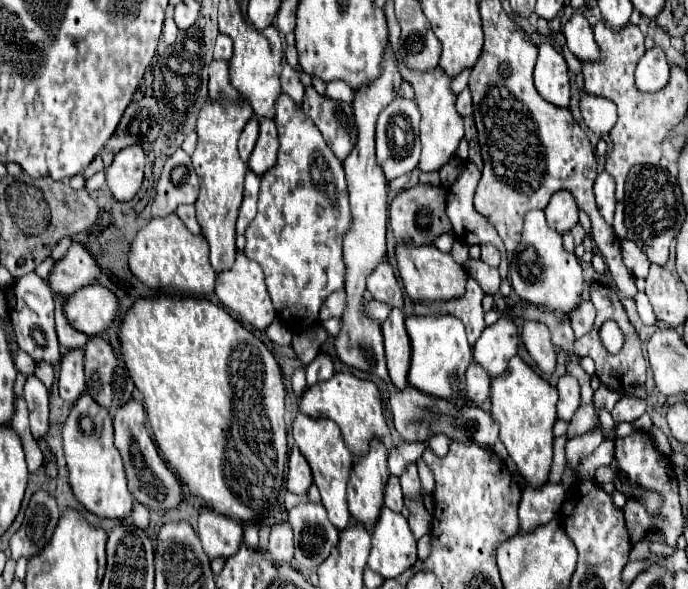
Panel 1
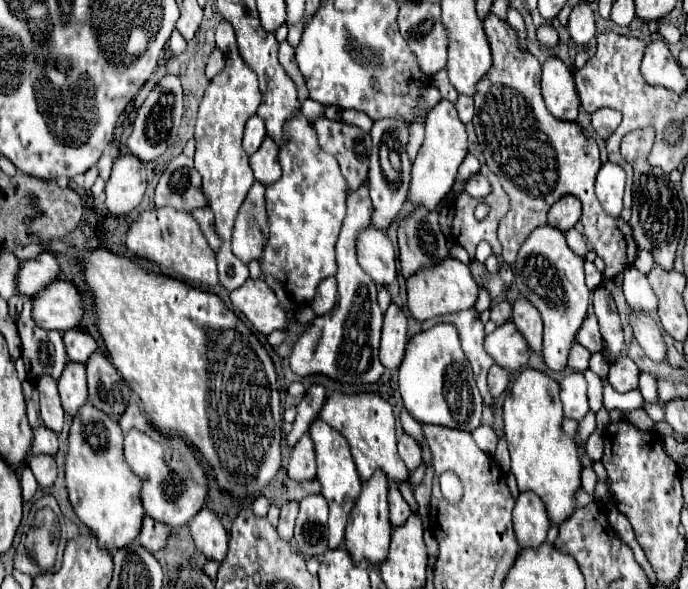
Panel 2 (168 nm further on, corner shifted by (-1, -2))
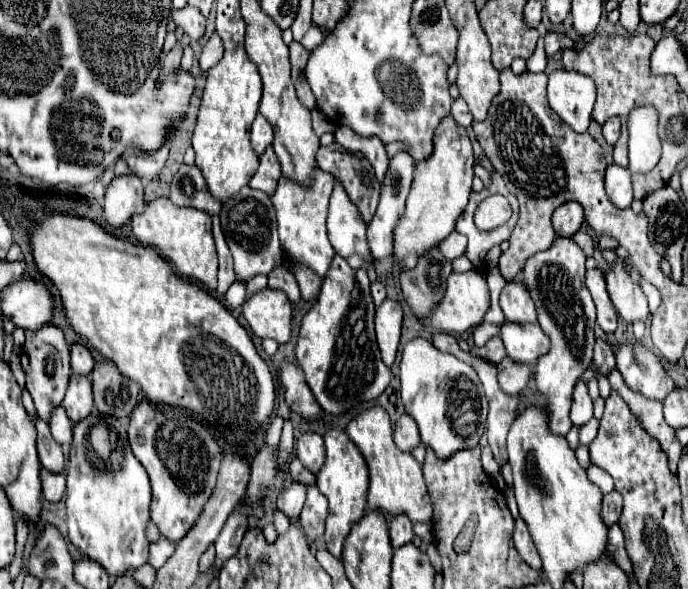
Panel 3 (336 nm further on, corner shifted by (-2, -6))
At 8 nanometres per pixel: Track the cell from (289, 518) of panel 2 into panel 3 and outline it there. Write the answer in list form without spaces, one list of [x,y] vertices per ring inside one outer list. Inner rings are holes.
[[[295,481],[285,483],[285,487],[277,497],[277,509],[283,511],[291,521],[295,521],[303,509],[303,503],[305,503],[305,485]]]

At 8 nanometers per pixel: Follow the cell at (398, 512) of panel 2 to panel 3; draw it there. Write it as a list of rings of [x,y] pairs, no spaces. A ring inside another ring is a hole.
[[[397,517],[397,521],[389,521],[389,537],[395,549],[413,543],[415,533],[413,533],[411,521],[405,521],[405,517]]]

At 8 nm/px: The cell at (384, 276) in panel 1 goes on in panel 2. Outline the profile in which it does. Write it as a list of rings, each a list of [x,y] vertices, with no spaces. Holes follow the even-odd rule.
[[[368,227],[364,233],[360,233],[358,261],[376,285],[388,287],[396,281],[396,255],[384,231]]]

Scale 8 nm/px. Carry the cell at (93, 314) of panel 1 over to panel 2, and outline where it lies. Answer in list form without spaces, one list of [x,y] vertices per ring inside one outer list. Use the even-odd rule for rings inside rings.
[[[56,281],[48,289],[34,295],[34,317],[44,329],[78,329],[82,325],[82,315],[82,293],[70,281]]]

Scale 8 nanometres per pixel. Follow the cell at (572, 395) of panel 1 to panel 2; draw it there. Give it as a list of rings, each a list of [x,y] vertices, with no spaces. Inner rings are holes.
[[[570,373],[560,383],[560,399],[564,405],[564,417],[580,421],[588,413],[586,381],[582,373]]]

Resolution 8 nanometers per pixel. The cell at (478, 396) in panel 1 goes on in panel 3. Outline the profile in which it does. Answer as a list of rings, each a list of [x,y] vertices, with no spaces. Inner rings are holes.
[[[505,357],[497,365],[497,371],[499,371],[499,385],[501,385],[501,389],[505,389],[505,393],[511,393],[511,395],[521,393],[525,389],[527,381],[533,375],[533,367],[531,365],[523,365],[523,363],[511,361],[509,357]]]

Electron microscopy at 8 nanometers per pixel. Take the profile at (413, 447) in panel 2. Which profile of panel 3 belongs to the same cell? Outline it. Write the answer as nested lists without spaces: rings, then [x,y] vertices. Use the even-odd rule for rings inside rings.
[[[403,413],[397,423],[395,423],[395,445],[401,451],[411,451],[413,447],[417,447],[419,441],[419,429],[417,423],[413,421],[413,417],[409,417],[407,413]]]

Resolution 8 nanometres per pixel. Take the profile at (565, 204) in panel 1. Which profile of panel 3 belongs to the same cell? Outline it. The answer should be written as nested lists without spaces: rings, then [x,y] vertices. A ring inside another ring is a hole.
[[[577,201],[563,203],[553,213],[553,227],[559,237],[571,237],[583,223],[583,207]]]

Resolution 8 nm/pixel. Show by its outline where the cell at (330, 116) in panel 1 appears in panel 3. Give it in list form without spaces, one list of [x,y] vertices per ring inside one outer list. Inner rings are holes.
[[[321,147],[317,153],[317,165],[341,179],[347,195],[357,205],[363,221],[369,225],[381,195],[381,185],[377,177],[373,177],[369,161],[365,161],[359,153],[349,153],[339,147]]]

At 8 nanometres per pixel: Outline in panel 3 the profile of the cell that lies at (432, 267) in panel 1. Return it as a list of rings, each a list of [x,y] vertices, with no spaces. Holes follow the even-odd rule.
[[[481,271],[451,273],[445,297],[441,299],[441,305],[437,305],[437,309],[433,311],[433,317],[429,317],[429,321],[421,321],[421,323],[433,331],[463,335],[483,323],[487,309],[489,309],[489,289],[487,289],[485,275]]]

